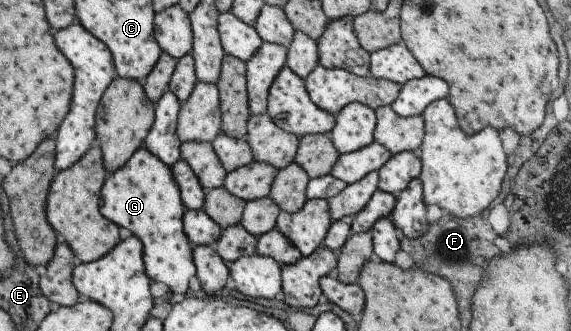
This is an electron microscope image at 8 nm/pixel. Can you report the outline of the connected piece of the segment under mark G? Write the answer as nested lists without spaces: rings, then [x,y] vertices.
[[[141,146],[121,168],[107,176],[100,193],[100,211],[103,216],[131,230],[132,234],[138,236],[143,243],[142,259],[148,277],[152,281],[166,284],[171,294],[185,295],[189,288],[189,280],[196,275],[196,266],[192,255],[193,248],[184,231],[182,218],[186,208],[180,195],[179,183],[175,180],[171,167]]]

